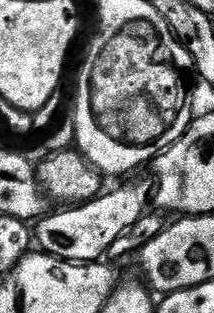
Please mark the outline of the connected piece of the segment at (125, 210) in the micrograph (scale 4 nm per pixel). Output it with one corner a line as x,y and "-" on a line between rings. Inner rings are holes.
138,181
119,189
103,192
82,205
59,208
59,213
47,212
36,225
36,245
41,252
61,261
98,263
109,254
112,243
129,233
140,218
147,216
152,201
149,184
-
147,205
147,209
146,209

